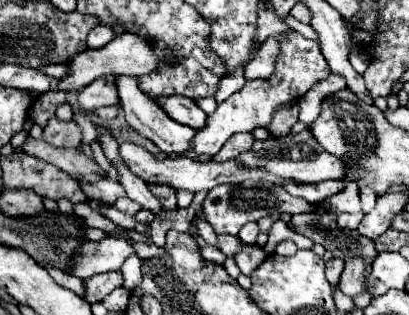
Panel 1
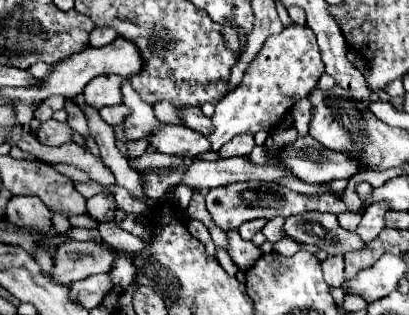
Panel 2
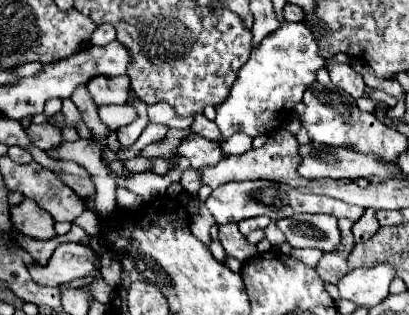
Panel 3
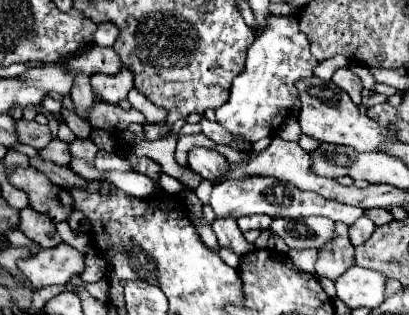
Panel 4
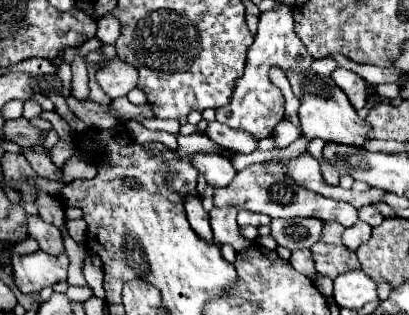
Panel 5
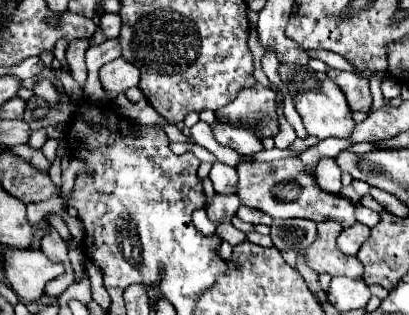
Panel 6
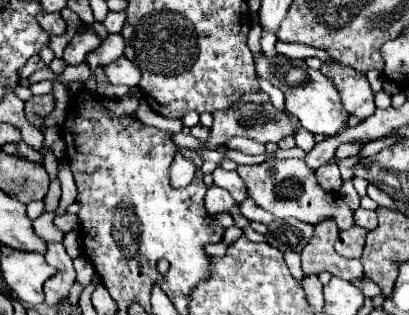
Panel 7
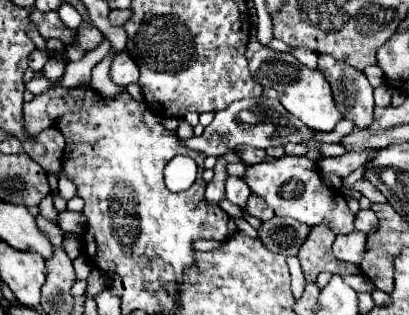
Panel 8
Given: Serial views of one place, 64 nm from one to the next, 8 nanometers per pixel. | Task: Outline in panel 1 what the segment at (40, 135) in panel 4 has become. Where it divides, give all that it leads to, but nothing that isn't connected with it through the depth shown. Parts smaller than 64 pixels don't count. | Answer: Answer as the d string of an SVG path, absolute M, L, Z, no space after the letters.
M56 116L50 118L48 124L44 126L42 138L56 148L76 148L82 140L80 128L74 122L62 122L56 120Z

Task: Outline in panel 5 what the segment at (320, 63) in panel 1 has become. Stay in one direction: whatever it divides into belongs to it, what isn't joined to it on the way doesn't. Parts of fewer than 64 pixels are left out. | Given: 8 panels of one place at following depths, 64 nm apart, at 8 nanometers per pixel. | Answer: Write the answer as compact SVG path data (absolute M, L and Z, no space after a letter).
M280 4L278 8L270 12L262 12L258 32L254 36L254 44L248 50L248 64L246 64L244 76L238 80L230 104L216 110L216 120L230 128L246 130L256 140L272 136L274 126L284 118L284 98L282 98L282 92L268 78L270 66L280 66L282 70L292 68L292 70L304 72L312 62L314 58L308 54L306 46L300 42L300 38L294 32L292 6Z

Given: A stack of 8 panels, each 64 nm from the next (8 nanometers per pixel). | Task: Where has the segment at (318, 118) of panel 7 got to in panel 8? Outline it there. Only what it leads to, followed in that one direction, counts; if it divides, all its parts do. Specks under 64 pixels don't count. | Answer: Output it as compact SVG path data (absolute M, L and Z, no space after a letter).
M254 36L250 38L250 42L246 46L246 58L248 58L250 76L264 88L274 88L280 96L280 104L290 114L304 120L304 124L308 124L310 128L318 128L320 132L332 132L334 126L338 124L338 120L342 120L340 112L336 110L336 104L332 100L330 84L326 82L326 78L322 76L320 70L306 68L288 52L274 52L272 48L260 44L258 38L254 38Z

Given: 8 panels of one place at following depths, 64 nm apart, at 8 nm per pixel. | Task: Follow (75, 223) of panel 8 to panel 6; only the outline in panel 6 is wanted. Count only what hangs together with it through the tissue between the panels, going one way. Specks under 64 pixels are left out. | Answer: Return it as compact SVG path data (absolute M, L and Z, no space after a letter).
M48 214L48 222L50 222L50 226L68 242L70 232L68 232L68 226L66 226L66 222L62 220L62 216L58 216L58 214Z

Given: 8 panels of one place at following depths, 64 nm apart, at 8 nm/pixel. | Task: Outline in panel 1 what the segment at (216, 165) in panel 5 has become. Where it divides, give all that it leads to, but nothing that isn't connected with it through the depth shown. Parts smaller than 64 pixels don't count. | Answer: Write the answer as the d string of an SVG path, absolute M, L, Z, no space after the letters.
M120 76L116 80L116 86L118 86L118 94L120 94L120 106L124 110L124 116L126 116L130 128L134 128L140 136L152 140L168 156L192 150L192 138L196 136L196 130L174 122L154 100L148 100L148 96L144 96L144 92L140 92L140 88L136 84L136 78Z

